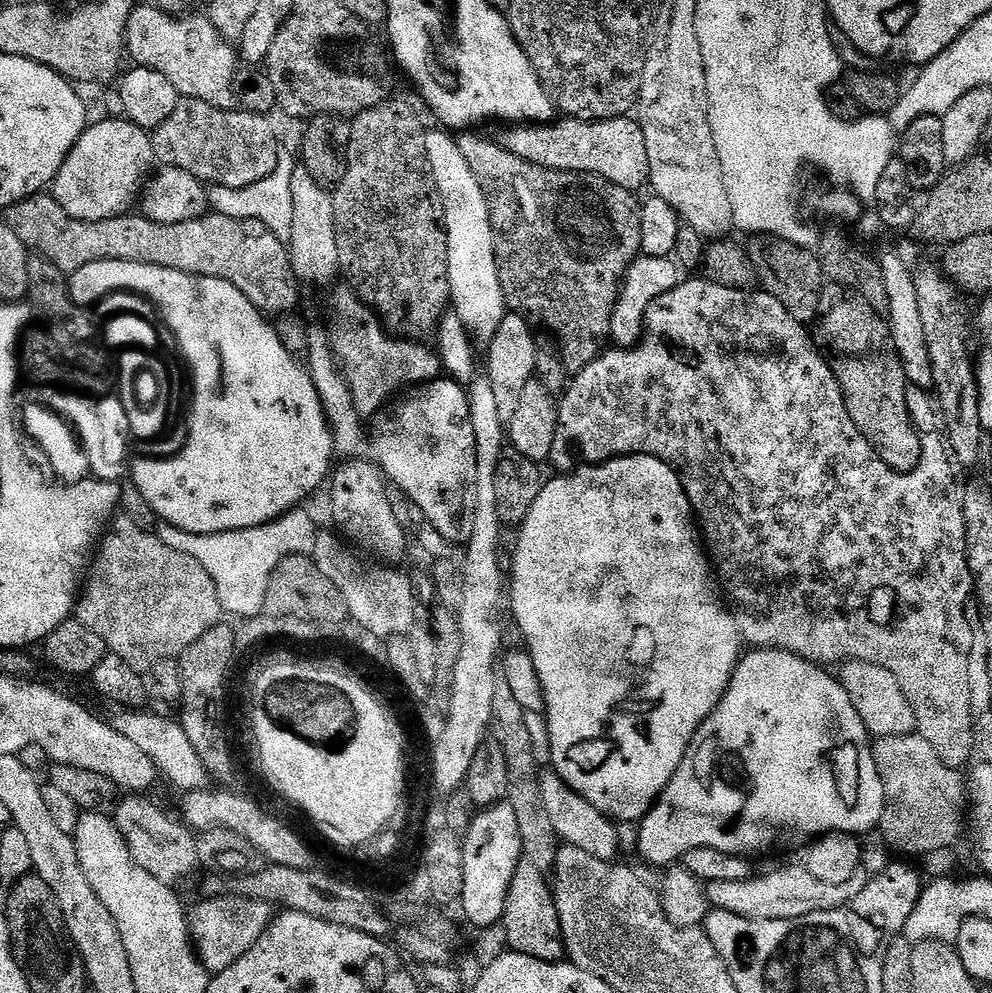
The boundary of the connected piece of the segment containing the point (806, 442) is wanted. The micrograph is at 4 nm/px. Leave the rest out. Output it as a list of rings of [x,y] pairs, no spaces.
[[[705,278],[687,280],[685,279],[679,283],[676,288],[668,293],[662,294],[649,306],[644,315],[642,339],[635,347],[621,348],[616,346],[612,348],[613,352],[601,351],[596,359],[590,361],[585,368],[579,369],[573,375],[576,377],[569,382],[564,397],[559,397],[558,400],[554,446],[550,446],[547,463],[549,465],[553,464],[556,467],[555,471],[560,474],[574,472],[581,466],[604,464],[607,460],[616,460],[620,456],[657,456],[658,459],[671,464],[679,472],[684,493],[688,496],[689,502],[692,503],[694,520],[702,533],[702,543],[706,549],[706,555],[711,567],[714,569],[715,579],[718,581],[719,587],[721,589],[724,587],[728,591],[729,598],[737,604],[737,608],[733,607],[731,613],[732,619],[736,622],[736,628],[740,631],[741,641],[745,645],[752,644],[748,646],[753,649],[777,648],[780,652],[789,652],[798,658],[821,666],[832,666],[828,664],[836,663],[836,665],[839,665],[841,662],[849,660],[861,660],[862,662],[870,662],[874,666],[882,666],[882,670],[890,670],[890,674],[894,674],[894,678],[898,678],[898,686],[902,686],[902,694],[906,694],[906,702],[910,702],[910,706],[914,710],[918,735],[926,738],[926,742],[930,742],[930,746],[934,746],[934,754],[938,754],[938,758],[942,758],[942,762],[946,762],[957,770],[963,769],[963,764],[971,756],[974,756],[974,713],[970,702],[970,682],[968,681],[968,663],[972,657],[972,631],[970,630],[970,622],[966,622],[966,606],[970,603],[970,597],[973,595],[974,589],[970,566],[968,565],[968,555],[966,554],[964,501],[956,496],[955,478],[952,476],[945,478],[944,497],[941,500],[936,496],[920,496],[919,475],[895,472],[890,466],[886,466],[886,462],[882,462],[877,458],[876,451],[868,445],[866,438],[862,438],[858,426],[854,426],[854,422],[846,410],[846,402],[840,389],[840,383],[836,380],[835,374],[832,373],[832,368],[828,365],[827,360],[814,347],[814,340],[809,329],[805,325],[799,324],[794,318],[790,318],[790,314],[786,314],[786,306],[782,306],[782,302],[778,302],[778,298],[774,298],[763,290],[728,289],[726,286],[712,284],[711,281]]]

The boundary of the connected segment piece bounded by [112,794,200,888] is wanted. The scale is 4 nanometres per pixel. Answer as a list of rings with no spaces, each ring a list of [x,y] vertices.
[[[130,794],[126,798],[117,803],[112,819],[127,843],[135,864],[142,866],[147,873],[153,874],[164,885],[178,887],[177,885],[190,877],[200,864],[195,833],[179,819],[176,821],[168,816],[160,807],[148,800],[149,797]]]

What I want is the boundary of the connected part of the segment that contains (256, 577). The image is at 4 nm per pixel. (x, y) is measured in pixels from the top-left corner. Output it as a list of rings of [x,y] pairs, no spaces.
[[[304,506],[291,508],[277,520],[262,526],[205,536],[183,532],[173,524],[161,523],[158,535],[166,546],[170,546],[170,550],[190,554],[194,562],[202,562],[202,570],[210,574],[214,590],[218,592],[218,602],[227,615],[229,612],[232,616],[249,618],[259,616],[264,611],[266,586],[270,582],[270,574],[274,574],[274,566],[278,566],[278,562],[287,556],[306,556],[314,550],[318,527],[306,509]]]

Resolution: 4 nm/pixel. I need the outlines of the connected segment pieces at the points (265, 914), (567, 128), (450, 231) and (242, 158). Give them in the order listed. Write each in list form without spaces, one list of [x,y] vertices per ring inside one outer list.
[[[239,894],[212,896],[199,902],[201,904],[194,905],[187,913],[188,930],[200,963],[210,974],[230,970],[230,966],[234,966],[234,962],[262,938],[274,919],[273,905]]]
[[[560,118],[539,124],[509,124],[501,127],[498,143],[510,154],[543,168],[563,172],[585,172],[635,193],[648,184],[646,142],[639,123],[632,118],[573,120]]]
[[[425,131],[424,137],[428,171],[432,174],[432,181],[436,183],[444,235],[448,238],[450,304],[477,341],[490,342],[505,318],[506,301],[496,269],[496,249],[492,242],[488,203],[470,166],[462,158],[455,139],[447,131],[439,131]]]
[[[181,99],[179,106],[174,110],[174,114],[170,114],[170,118],[166,118],[166,122],[162,122],[162,126],[158,126],[151,133],[152,138],[152,155],[163,167],[177,168],[178,170],[186,170],[190,174],[194,174],[194,178],[203,182],[205,185],[226,186],[227,188],[245,188],[252,186],[254,182],[260,182],[262,178],[266,178],[274,170],[274,166],[278,162],[281,153],[276,149],[276,132],[272,129],[273,121],[266,116],[259,116],[253,112],[245,112],[243,110],[233,110],[232,108],[215,108],[201,100]]]

